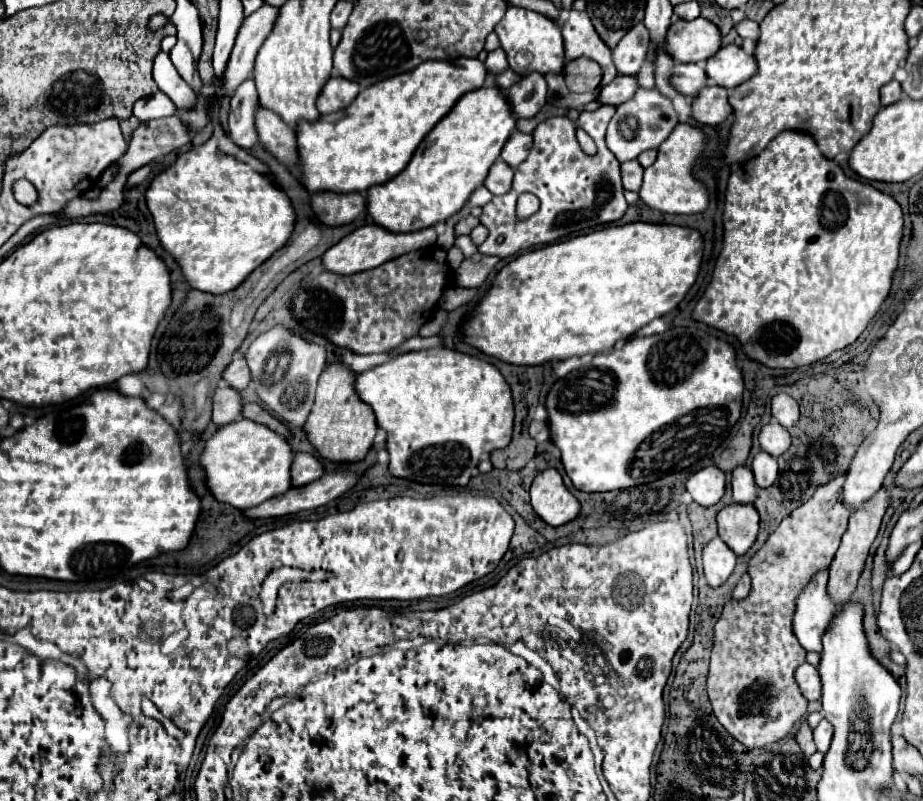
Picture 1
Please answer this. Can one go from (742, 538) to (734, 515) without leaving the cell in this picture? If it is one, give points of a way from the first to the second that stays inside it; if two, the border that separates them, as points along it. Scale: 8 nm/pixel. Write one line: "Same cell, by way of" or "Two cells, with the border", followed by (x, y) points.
Same cell, by way of (740, 526)

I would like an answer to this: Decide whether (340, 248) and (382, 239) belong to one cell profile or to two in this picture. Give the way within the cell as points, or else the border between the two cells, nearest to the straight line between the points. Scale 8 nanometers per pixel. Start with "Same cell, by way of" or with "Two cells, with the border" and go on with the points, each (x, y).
Same cell, by way of (376, 247)

